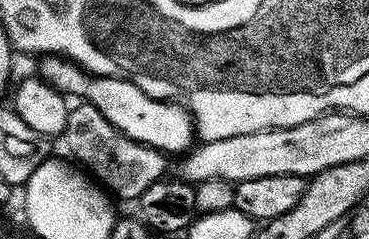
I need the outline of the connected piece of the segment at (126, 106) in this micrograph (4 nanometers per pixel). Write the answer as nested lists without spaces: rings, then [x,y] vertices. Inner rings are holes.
[[[46,54],[36,69],[37,75],[48,82],[58,92],[67,98],[77,98],[79,101],[96,106],[100,114],[116,126],[126,137],[142,144],[160,149],[167,154],[189,151],[193,145],[196,133],[193,128],[193,117],[185,107],[175,101],[164,101],[144,94],[131,80],[120,76],[95,76],[65,58]]]

